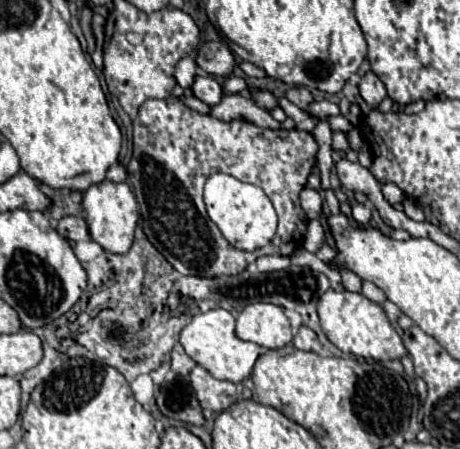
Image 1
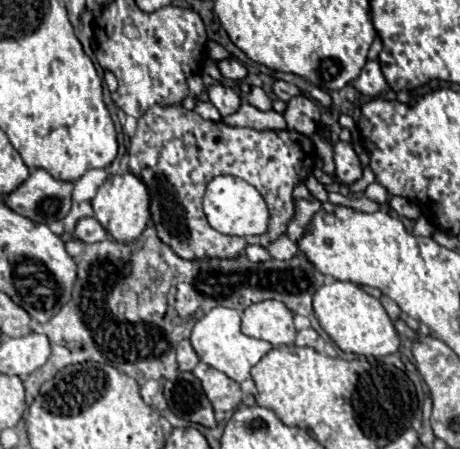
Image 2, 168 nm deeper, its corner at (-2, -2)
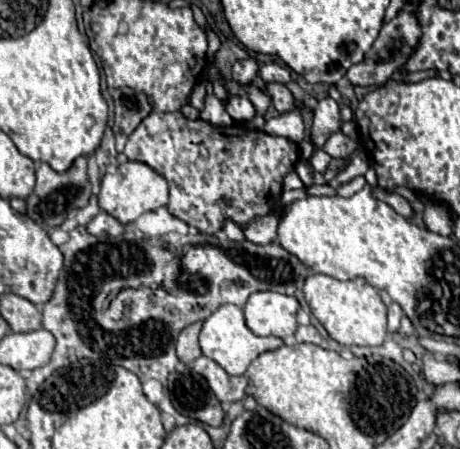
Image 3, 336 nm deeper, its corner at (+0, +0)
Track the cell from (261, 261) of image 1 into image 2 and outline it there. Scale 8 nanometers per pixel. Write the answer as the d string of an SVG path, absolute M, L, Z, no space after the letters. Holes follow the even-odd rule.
M248 245L248 247L244 249L244 253L246 253L246 257L248 257L250 261L254 261L254 263L260 263L260 261L268 261L268 259L272 259L270 253L268 253L264 247L260 247L260 245Z

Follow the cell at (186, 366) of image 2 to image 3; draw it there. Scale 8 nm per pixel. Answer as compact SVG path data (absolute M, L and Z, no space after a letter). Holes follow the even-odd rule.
M192 323L186 329L182 329L178 343L176 343L176 353L182 363L192 363L202 355L200 345L198 345L198 333L200 333L202 323Z

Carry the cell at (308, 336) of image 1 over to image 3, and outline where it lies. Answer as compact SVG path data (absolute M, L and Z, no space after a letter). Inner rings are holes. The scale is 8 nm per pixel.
M308 325L308 327L298 327L296 331L296 341L298 343L316 343L316 345L322 345L324 339L320 337L320 333L314 329L314 325Z

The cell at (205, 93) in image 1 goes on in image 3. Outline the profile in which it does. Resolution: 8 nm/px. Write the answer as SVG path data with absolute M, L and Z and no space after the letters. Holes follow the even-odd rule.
M228 95L224 107L234 121L250 121L256 113L254 105L246 97L240 97L240 95Z

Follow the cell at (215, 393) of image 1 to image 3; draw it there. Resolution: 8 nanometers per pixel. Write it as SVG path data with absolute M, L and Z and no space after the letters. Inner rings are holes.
M198 357L192 363L192 369L208 381L210 389L214 391L214 395L218 397L220 403L234 403L246 395L248 379L246 377L230 377L216 361L212 361L208 357Z

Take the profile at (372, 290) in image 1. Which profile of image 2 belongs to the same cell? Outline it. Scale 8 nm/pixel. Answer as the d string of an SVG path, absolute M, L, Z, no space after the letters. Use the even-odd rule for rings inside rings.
M382 295L380 297L382 299L382 305L384 305L384 309L386 309L386 313L390 315L390 319L392 321L396 321L396 319L400 319L402 317L402 311L400 311L400 307L390 299L390 297L386 297L386 295Z

